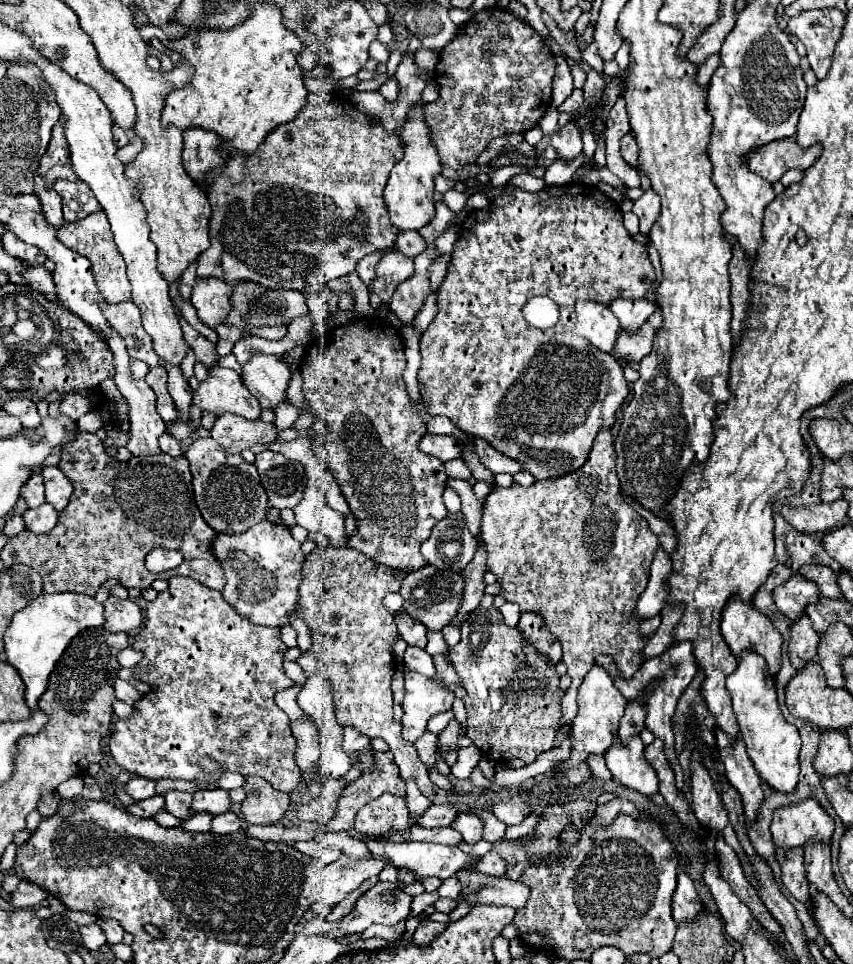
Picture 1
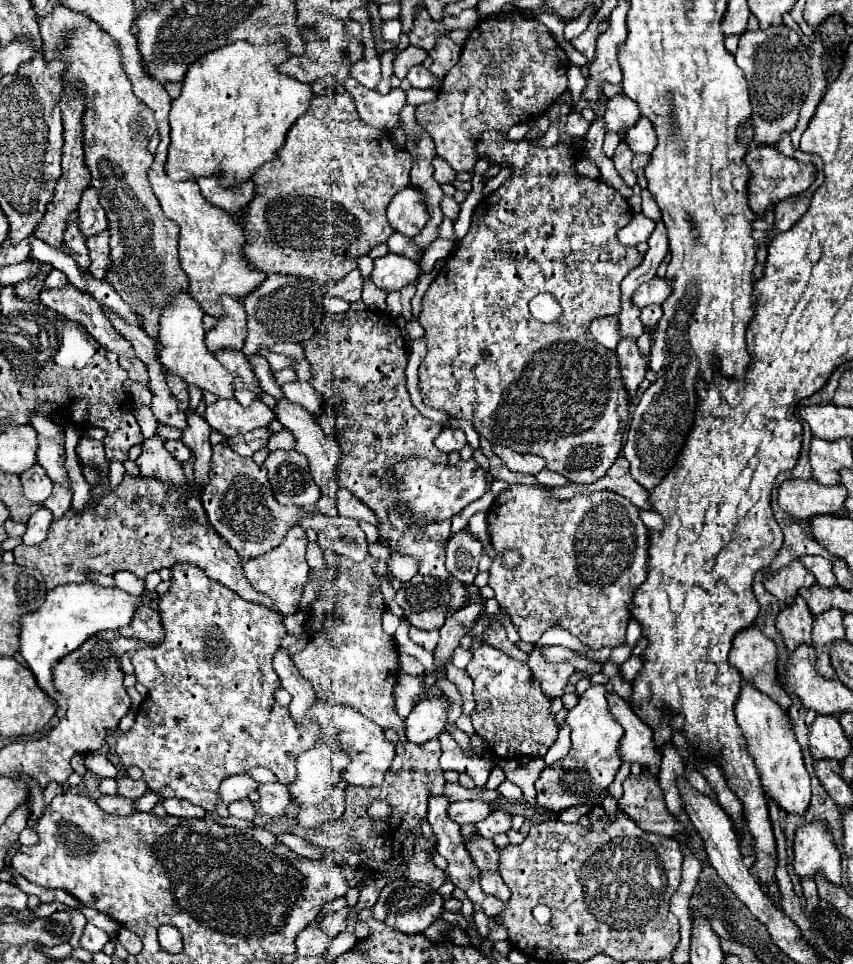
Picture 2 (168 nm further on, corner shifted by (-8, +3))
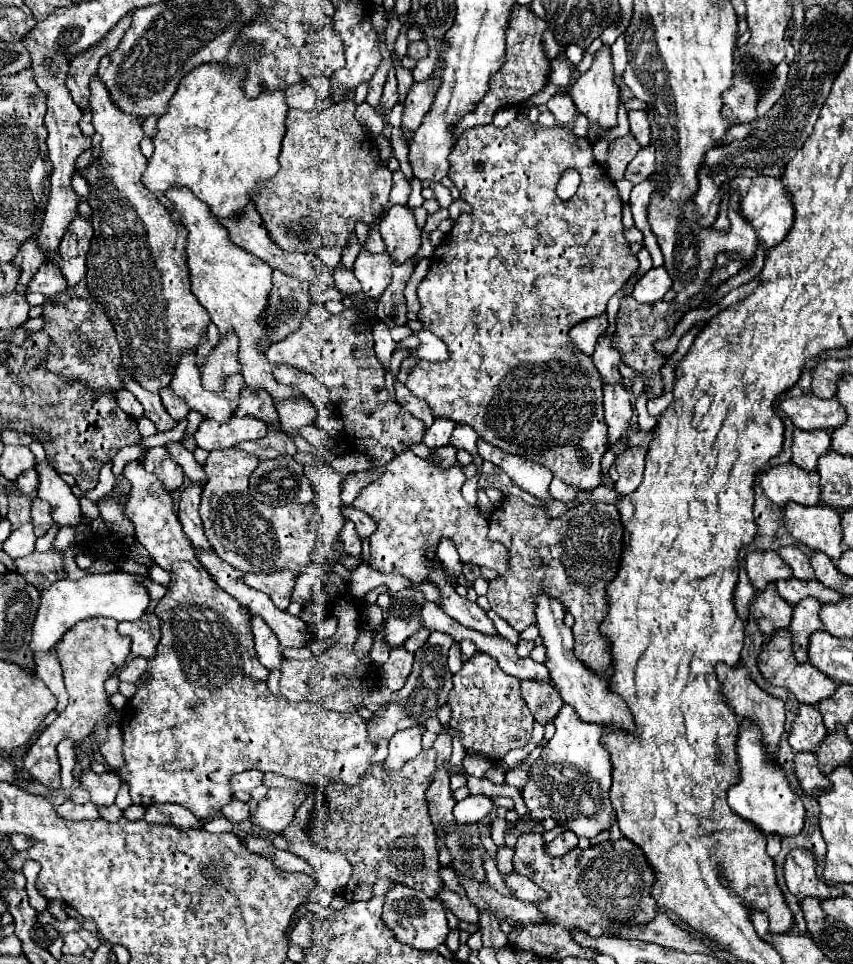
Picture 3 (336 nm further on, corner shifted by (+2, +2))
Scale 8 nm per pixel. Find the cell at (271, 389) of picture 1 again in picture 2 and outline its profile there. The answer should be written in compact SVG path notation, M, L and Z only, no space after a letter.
M281 398L281 400L277 400L277 404L275 404L275 408L273 408L273 414L275 414L275 418L277 418L285 428L289 428L289 430L293 432L293 436L295 436L295 450L297 450L299 454L307 456L307 460L309 460L311 476L313 476L313 480L317 482L317 486L321 488L321 498L319 498L319 502L317 502L319 510L321 510L325 516L329 516L329 518L337 516L337 496L335 496L335 494L337 494L337 488L339 488L339 484L337 484L337 464L339 464L339 460L341 460L341 450L339 450L337 442L333 442L331 438L325 436L321 424L319 424L319 422L315 420L315 416L313 416L309 410L305 410L301 404L293 404L293 402L289 402L287 398Z

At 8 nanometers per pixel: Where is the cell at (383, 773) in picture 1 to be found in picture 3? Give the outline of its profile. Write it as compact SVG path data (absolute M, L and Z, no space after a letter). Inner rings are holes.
M429 749L421 751L399 771L381 771L379 765L373 765L353 787L339 783L325 787L329 821L311 829L311 843L325 851L337 849L351 863L353 873L341 893L347 903L367 901L373 895L375 879L381 877L389 877L397 885L423 891L431 899L443 889L435 831L425 801L425 791L433 779L433 763L435 755L433 749ZM375 809L379 809L379 819Z

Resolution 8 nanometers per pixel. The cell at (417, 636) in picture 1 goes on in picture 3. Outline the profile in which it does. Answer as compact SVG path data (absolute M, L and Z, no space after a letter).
M421 627L417 633L413 633L413 635L405 641L405 645L403 645L403 647L405 647L407 651L415 653L419 647L423 647L423 643L425 643L425 641L427 641L427 637L429 637L429 633L431 633L431 631L425 631L425 627Z

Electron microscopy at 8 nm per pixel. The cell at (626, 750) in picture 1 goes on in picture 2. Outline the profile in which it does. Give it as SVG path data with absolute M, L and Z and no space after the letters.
M617 694L607 696L611 712L615 720L623 726L625 734L619 744L619 756L623 762L629 764L639 764L649 776L657 778L659 776L659 764L661 764L661 752L657 752L655 742L653 742L653 730L641 722L635 712L629 708L629 704L619 698Z

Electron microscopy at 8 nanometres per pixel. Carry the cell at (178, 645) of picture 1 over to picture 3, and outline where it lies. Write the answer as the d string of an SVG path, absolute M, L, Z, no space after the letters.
M139 461L127 463L123 475L131 481L131 495L129 495L129 501L127 501L125 509L123 509L123 515L135 525L135 537L149 551L149 555L153 557L153 561L159 567L163 567L165 571L169 571L171 577L173 577L171 583L167 585L167 595L155 607L155 615L161 621L161 641L159 641L159 647L157 647L157 655L153 659L141 659L141 657L129 659L125 663L125 667L119 671L119 681L127 681L127 683L135 683L143 673L149 673L151 675L151 679L149 679L147 685L137 685L137 693L127 701L127 707L123 709L123 715L125 717L121 717L121 721L119 721L119 729L121 729L123 739L125 739L125 745L123 745L125 765L121 769L121 775L129 783L129 793L131 793L133 803L135 805L143 805L143 807L147 807L149 803L179 803L185 809L189 809L197 819L203 821L203 819L211 819L211 817L219 815L221 813L221 807L227 805L233 799L233 793L229 791L229 779L235 773L245 771L245 769L259 769L259 771L265 771L265 773L271 771L271 773L277 773L277 775L283 775L283 777L293 777L293 779L297 779L297 781L301 781L305 785L313 785L321 777L327 777L327 779L331 779L335 783L345 783L345 785L357 783L357 777L363 775L369 769L369 757L375 753L373 743L367 741L367 729L365 729L363 717L359 717L357 713L327 711L319 703L311 703L311 701L291 703L291 701L285 701L281 695L273 695L269 691L269 687L267 687L269 669L259 663L259 657L257 657L257 651L255 651L255 643L253 643L253 631L251 631L251 623L249 623L249 611L241 603L237 603L227 591L223 591L213 581L213 577L205 571L205 567L197 559L195 547L191 545L191 541L183 533L181 523L179 523L179 519L175 517L175 513L171 509L171 505L173 505L171 495L165 493L165 489L157 483L155 475L149 475L141 467Z

